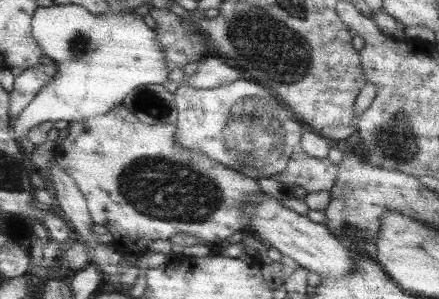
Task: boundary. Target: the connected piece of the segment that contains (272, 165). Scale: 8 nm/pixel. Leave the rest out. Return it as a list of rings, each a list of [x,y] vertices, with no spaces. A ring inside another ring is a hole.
[[[233,81],[212,89],[194,89],[189,85],[179,83],[174,91],[177,107],[177,122],[175,123],[175,140],[182,148],[192,152],[200,151],[202,155],[220,162],[229,168],[243,173],[246,177],[272,177],[283,171],[287,161],[294,151],[298,151],[301,135],[306,126],[297,120],[278,97],[272,97],[268,89],[252,81]]]

